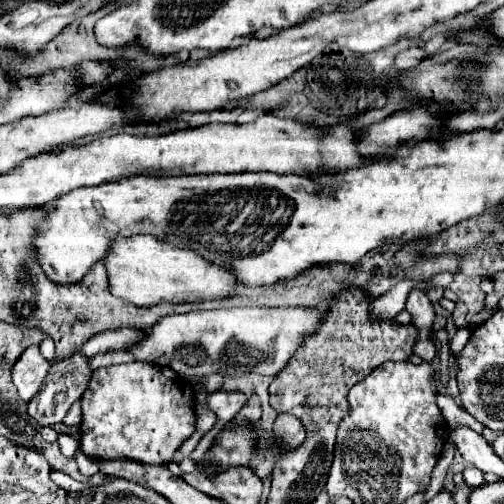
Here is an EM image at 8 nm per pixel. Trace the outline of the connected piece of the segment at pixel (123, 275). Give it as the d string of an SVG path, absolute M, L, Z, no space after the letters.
M137 235L113 241L105 265L113 293L137 307L149 307L159 301L187 303L199 299L221 299L235 291L235 277L229 271L205 261L189 249L165 245L155 237Z

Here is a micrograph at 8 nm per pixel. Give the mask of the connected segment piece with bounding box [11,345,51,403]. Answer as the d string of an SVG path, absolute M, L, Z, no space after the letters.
M31 345L21 353L17 363L11 369L11 377L15 387L19 389L19 397L27 403L37 389L43 385L43 379L49 371L49 361L41 355L39 345Z

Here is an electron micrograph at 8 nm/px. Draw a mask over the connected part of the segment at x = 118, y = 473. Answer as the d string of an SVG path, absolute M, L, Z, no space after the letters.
M127 457L99 459L99 471L115 475L115 477L125 477L125 479L143 483L143 467L137 461L131 461Z

